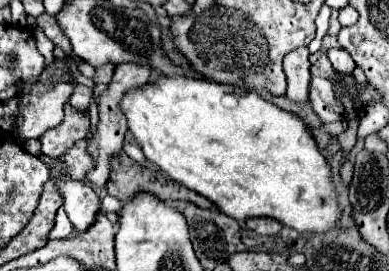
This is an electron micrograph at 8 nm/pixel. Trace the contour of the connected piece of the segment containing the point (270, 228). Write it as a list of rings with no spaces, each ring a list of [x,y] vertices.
[[[251,218],[245,222],[255,234],[259,236],[275,236],[281,232],[281,224],[277,220],[271,220],[271,218]]]

